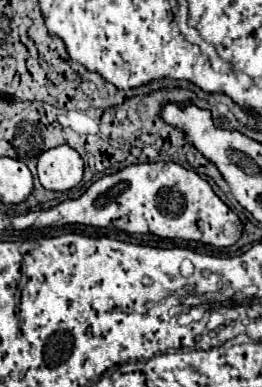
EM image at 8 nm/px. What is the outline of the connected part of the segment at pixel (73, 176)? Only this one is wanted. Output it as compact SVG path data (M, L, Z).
M58 145L38 157L38 179L50 191L66 191L82 179L82 157L68 145Z

